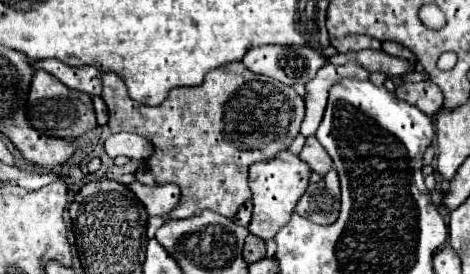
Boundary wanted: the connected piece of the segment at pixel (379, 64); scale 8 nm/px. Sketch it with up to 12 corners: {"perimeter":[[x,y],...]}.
{"perimeter":[[382,50],[334,54],[330,64],[358,60],[370,72],[402,76],[410,72],[408,62]]}

